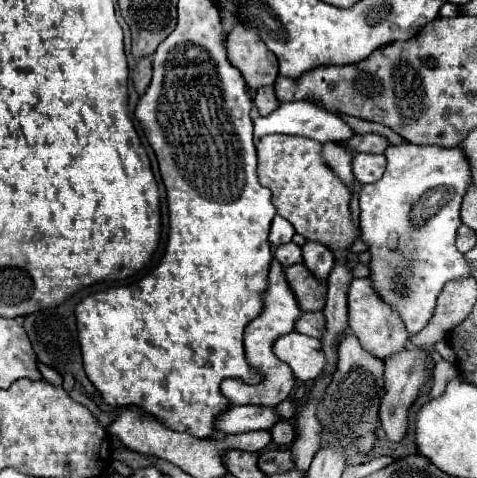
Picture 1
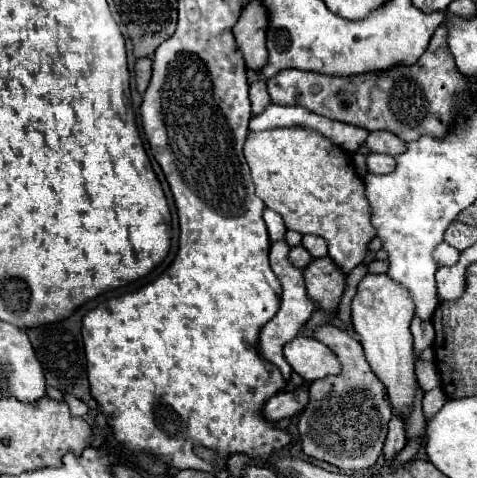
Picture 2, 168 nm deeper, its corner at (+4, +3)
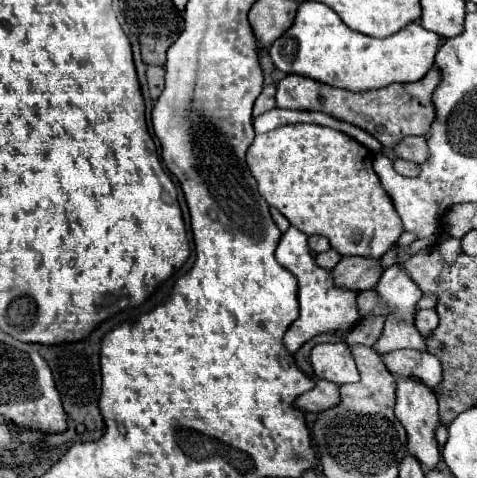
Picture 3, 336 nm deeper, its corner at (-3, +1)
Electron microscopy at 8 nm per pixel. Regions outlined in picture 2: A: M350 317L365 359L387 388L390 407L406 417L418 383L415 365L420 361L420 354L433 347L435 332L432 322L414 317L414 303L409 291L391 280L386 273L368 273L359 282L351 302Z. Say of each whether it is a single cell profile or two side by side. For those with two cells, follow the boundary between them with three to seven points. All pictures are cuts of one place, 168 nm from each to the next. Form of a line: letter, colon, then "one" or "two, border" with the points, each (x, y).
A: two, border (414, 317), (410, 322), (409, 330), (413, 338), (414, 358), (417, 361)

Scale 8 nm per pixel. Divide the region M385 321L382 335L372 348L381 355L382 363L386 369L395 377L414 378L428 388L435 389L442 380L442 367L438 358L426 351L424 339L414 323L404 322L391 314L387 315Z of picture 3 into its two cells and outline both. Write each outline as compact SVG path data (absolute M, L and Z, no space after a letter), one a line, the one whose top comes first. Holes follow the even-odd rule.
M389 314L386 317L384 330L378 341L372 346L379 355L397 349L416 349L426 351L424 339L414 323L410 324Z
M397 349L381 355L382 363L395 377L414 378L435 389L442 380L440 361L428 351Z

